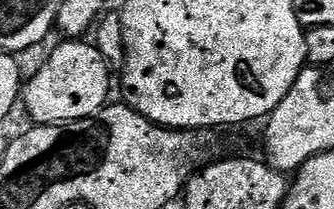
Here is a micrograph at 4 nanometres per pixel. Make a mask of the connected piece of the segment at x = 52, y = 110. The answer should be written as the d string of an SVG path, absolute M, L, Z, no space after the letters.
M64 39L61 45L49 55L44 61L44 66L33 75L27 78L22 89L22 105L28 108L31 119L38 125L63 125L69 121L86 119L109 104L108 92L112 89L113 70L109 69L106 59L96 50L95 44L84 42L84 39Z

